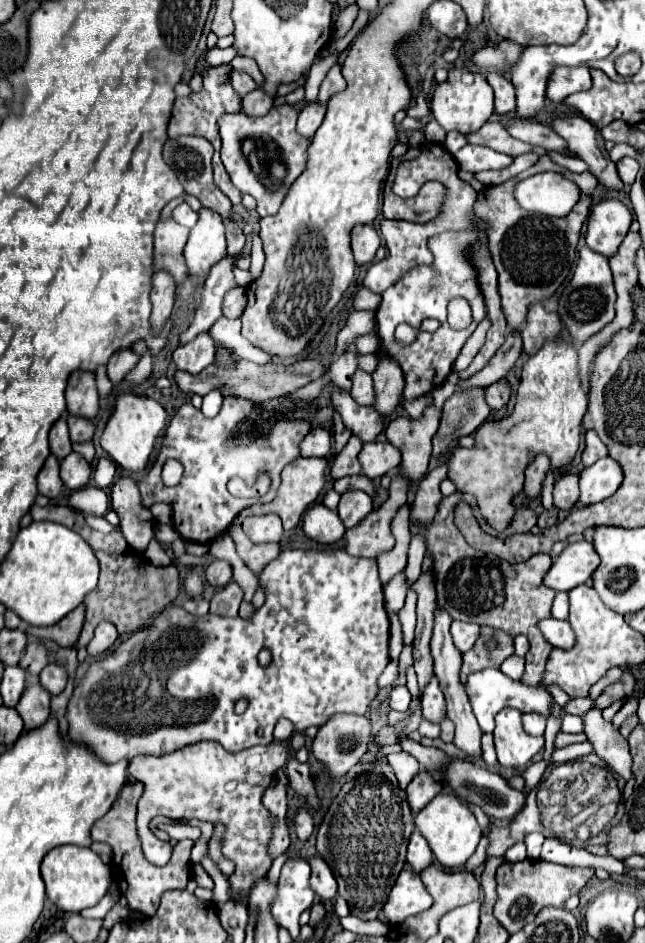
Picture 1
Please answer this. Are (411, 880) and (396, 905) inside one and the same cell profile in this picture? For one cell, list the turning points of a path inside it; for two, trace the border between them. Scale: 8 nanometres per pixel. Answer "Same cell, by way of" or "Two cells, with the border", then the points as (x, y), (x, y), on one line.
Same cell, by way of (403, 892)

